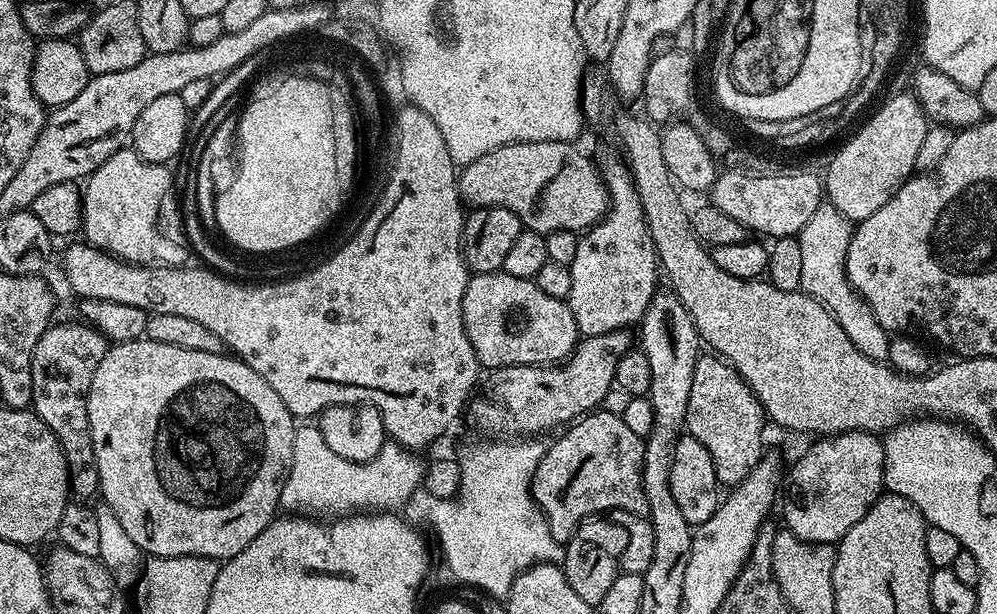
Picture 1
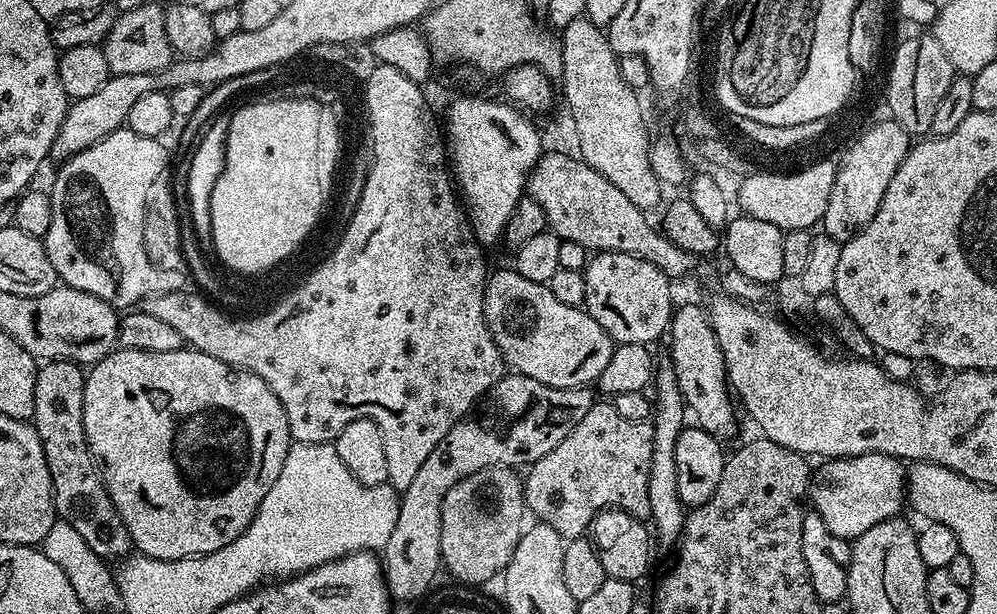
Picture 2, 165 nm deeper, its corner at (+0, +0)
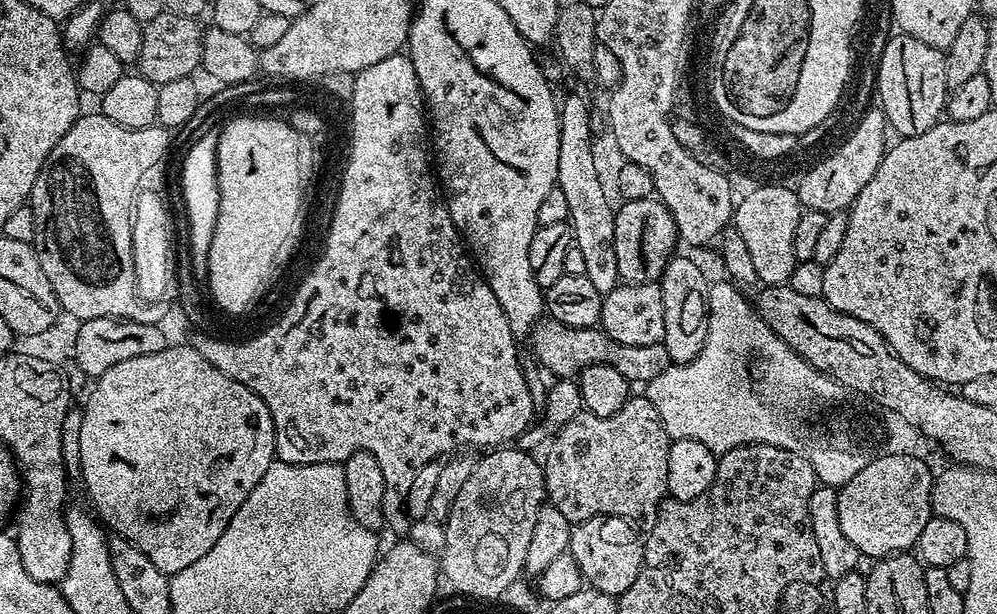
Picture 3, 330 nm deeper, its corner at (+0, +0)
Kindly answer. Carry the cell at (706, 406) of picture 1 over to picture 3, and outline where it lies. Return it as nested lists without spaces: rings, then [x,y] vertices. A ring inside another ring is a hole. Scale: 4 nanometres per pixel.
[[[673,255],[664,267],[658,283],[664,307],[664,338],[662,343],[673,365],[689,364],[702,350],[708,333],[708,290],[710,280],[688,256]]]

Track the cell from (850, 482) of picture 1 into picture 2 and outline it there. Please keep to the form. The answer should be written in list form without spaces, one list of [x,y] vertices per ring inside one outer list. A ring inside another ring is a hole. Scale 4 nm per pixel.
[[[867,452],[847,458],[828,458],[821,464],[824,465],[810,476],[810,504],[822,522],[826,522],[830,534],[851,542],[866,534],[870,526],[901,515],[904,496],[906,500],[906,468],[895,456]]]

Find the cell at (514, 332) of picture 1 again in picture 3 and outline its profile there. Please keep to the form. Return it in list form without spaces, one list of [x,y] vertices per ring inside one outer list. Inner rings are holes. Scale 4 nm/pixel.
[[[544,318],[530,333],[532,352],[544,368],[549,368],[556,378],[576,378],[580,371],[591,364],[612,363],[633,385],[646,386],[670,367],[668,351],[664,343],[650,346],[626,346],[613,343],[599,327],[571,328],[562,322]]]

